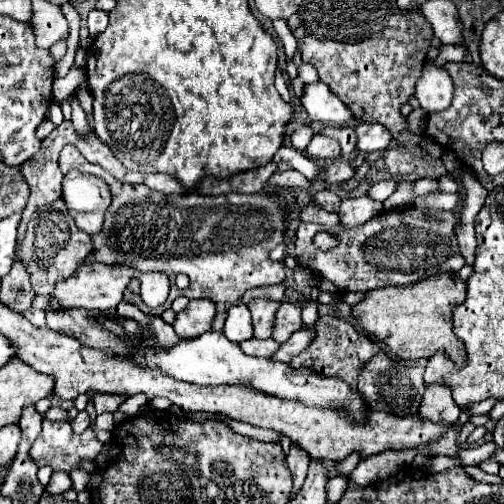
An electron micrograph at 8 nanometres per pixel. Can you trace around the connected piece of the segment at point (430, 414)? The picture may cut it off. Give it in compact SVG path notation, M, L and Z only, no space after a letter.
M426 385L418 411L420 417L426 417L430 421L446 421L446 423L456 423L460 415L460 407L456 405L446 385Z

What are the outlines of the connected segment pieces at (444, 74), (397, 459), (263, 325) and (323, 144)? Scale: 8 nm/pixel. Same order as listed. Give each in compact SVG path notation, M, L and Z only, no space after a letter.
M426 61L420 81L416 83L416 97L422 97L422 109L426 113L448 109L452 101L452 91L454 83L448 71L442 65Z
M388 451L374 457L366 457L356 465L356 469L348 475L348 479L356 485L366 487L374 481L388 479L390 475L394 475L394 469L410 465L414 455L416 451Z
M257 298L247 305L251 313L254 337L268 339L272 335L274 315L276 315L276 309L280 307L280 303L272 301L272 299Z
M314 135L306 147L306 155L312 159L338 159L340 153L340 143L326 135Z

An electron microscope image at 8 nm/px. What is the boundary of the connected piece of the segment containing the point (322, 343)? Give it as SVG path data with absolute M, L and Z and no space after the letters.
M322 315L316 321L314 341L310 343L310 347L304 353L296 355L290 365L292 367L310 367L310 369L314 369L322 375L328 375L328 377L340 377L340 379L348 381L352 385L352 389L356 389L360 369L378 351L380 351L380 347L374 341L370 341L366 335L360 335L350 321L344 321L344 319L338 319L332 315Z

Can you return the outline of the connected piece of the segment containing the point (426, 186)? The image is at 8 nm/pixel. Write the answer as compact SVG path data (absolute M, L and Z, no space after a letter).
M418 179L414 185L414 193L420 195L430 195L430 193L438 193L438 179Z

